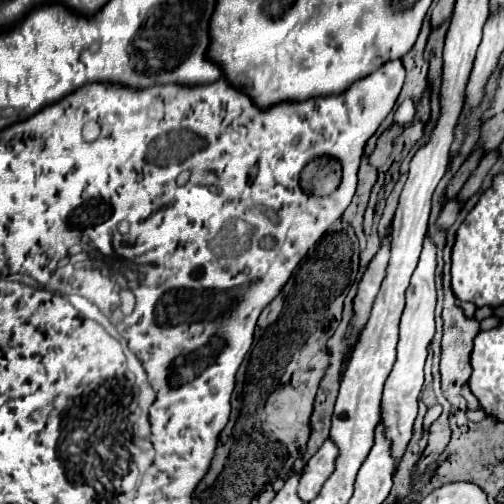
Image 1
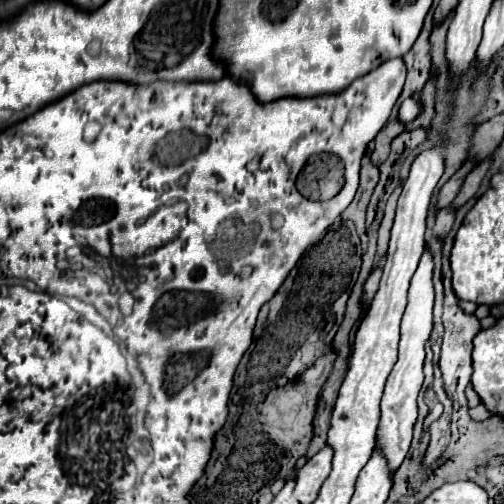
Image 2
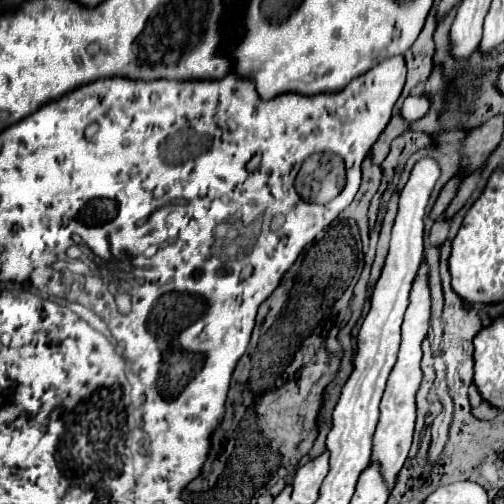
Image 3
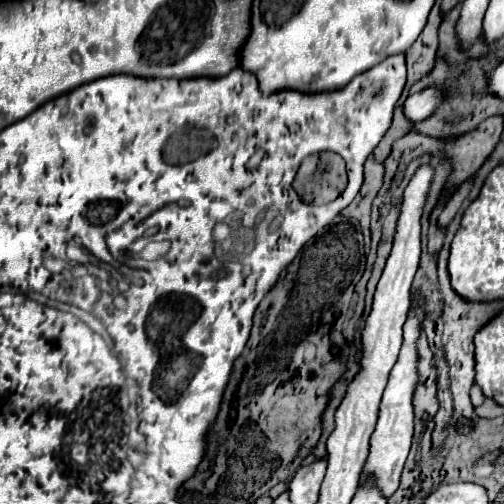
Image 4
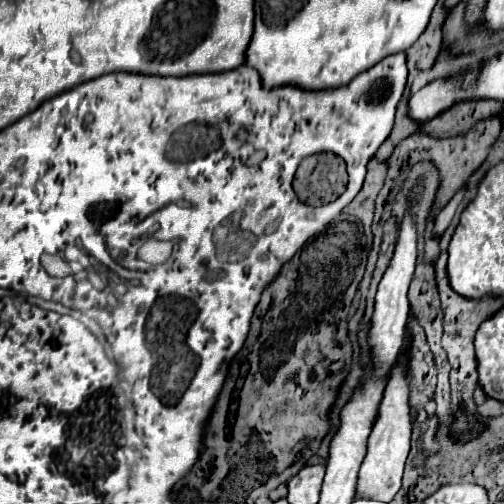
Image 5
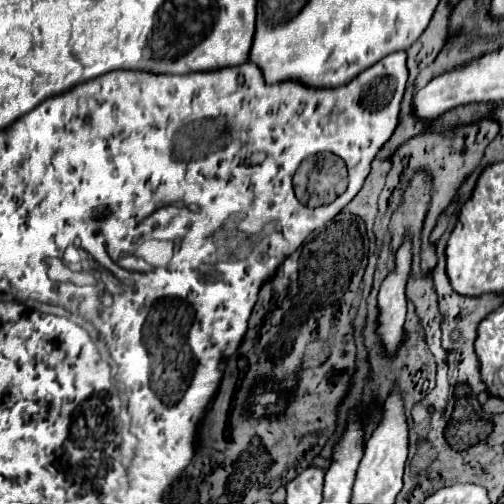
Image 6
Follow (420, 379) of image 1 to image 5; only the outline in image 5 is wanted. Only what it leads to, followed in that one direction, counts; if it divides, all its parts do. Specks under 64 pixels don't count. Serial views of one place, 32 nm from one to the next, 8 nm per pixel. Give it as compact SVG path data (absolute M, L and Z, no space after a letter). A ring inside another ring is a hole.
M408 324L406 340L400 352L400 362L390 372L390 380L386 384L384 398L380 402L378 420L368 438L368 454L362 462L358 484L356 484L358 496L370 496L382 502L390 502L402 486L402 472L404 472L404 462L410 452L410 436L412 436L412 416L410 416L410 404L408 404L410 400L410 358L412 358L410 344L412 344L412 330Z

